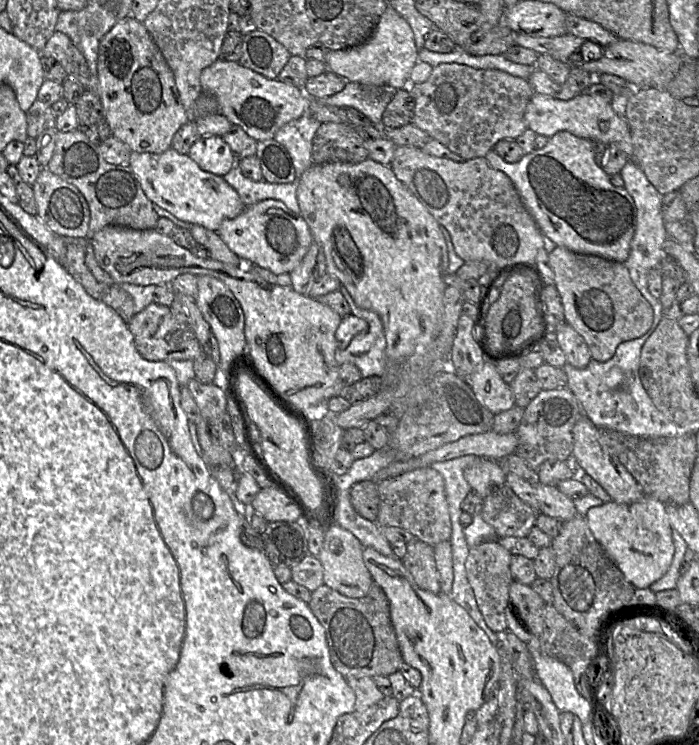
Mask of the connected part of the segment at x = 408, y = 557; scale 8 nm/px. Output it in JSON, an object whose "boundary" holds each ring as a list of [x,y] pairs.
{"boundary":[[[413,539],[406,543],[406,549],[406,554],[401,560],[416,584],[431,593],[441,593],[433,547],[419,539]]]}

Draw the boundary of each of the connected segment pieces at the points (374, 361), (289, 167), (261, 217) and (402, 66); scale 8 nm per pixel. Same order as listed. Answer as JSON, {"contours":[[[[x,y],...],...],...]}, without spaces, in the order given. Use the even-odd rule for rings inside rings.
{"contours":[[[[344,285],[339,291],[350,305],[352,314],[368,323],[368,331],[354,337],[344,350],[338,350],[336,361],[341,366],[350,362],[358,367],[362,377],[380,376],[386,371],[386,337],[380,316],[368,309],[359,307]]],[[[274,138],[258,141],[257,153],[264,180],[269,183],[297,181],[295,167],[288,150]]],[[[265,199],[246,206],[237,217],[223,220],[217,233],[243,262],[253,263],[276,274],[293,271],[314,242],[311,230],[302,215],[276,199]]],[[[390,5],[367,41],[343,50],[329,51],[326,57],[328,69],[348,82],[365,85],[389,85],[395,89],[409,86],[411,70],[418,60],[414,34],[408,22]]]]}

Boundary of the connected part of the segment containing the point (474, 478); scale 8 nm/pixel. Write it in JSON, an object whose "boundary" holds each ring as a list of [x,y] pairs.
{"boundary":[[[482,458],[473,466],[465,469],[464,477],[472,492],[486,498],[493,489],[506,484],[506,474],[498,461]]]}

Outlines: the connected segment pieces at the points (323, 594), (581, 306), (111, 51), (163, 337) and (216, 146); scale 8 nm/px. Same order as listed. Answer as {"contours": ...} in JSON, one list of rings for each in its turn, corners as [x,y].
{"contours":[[[[373,582],[368,593],[361,598],[344,596],[323,584],[311,592],[308,606],[325,630],[331,663],[343,677],[387,677],[400,670],[404,661],[391,622],[389,601],[376,583]]],[[[558,246],[548,256],[549,266],[555,276],[555,287],[561,297],[565,321],[583,337],[592,359],[606,362],[614,356],[621,343],[640,338],[649,331],[654,322],[653,308],[635,286],[623,263],[595,255],[578,254]]],[[[129,16],[104,35],[99,44],[97,71],[98,96],[111,135],[128,145],[132,152],[160,154],[168,150],[175,133],[191,116],[181,103],[171,68],[143,23]]],[[[152,302],[135,314],[127,324],[133,335],[136,350],[149,361],[194,361],[202,352],[202,347],[190,325],[175,319],[169,306]]],[[[217,135],[201,136],[188,155],[202,170],[219,176],[224,176],[236,165],[230,146]]]]}

